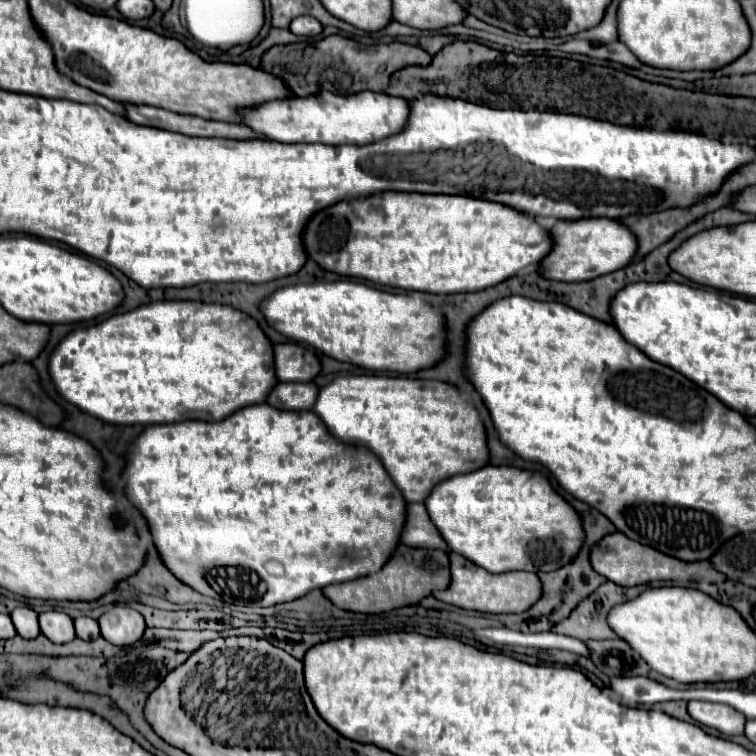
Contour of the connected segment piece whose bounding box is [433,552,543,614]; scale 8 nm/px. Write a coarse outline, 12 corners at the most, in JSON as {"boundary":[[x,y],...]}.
{"boundary":[[451,554],[437,600],[489,614],[521,614],[543,594],[537,574],[491,574]]}

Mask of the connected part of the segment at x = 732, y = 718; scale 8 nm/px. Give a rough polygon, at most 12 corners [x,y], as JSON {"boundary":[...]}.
{"boundary":[[689,702],[695,722],[739,736],[747,718],[727,704]]}

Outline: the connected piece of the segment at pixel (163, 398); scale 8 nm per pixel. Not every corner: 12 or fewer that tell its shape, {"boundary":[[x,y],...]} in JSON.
{"boundary":[[223,304],[71,332],[61,396],[111,424],[219,422],[277,386]]}

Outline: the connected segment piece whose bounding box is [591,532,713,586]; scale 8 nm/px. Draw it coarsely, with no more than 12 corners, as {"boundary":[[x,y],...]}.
{"boundary":[[625,534],[591,552],[595,572],[619,586],[701,580],[709,562],[683,562]]}

